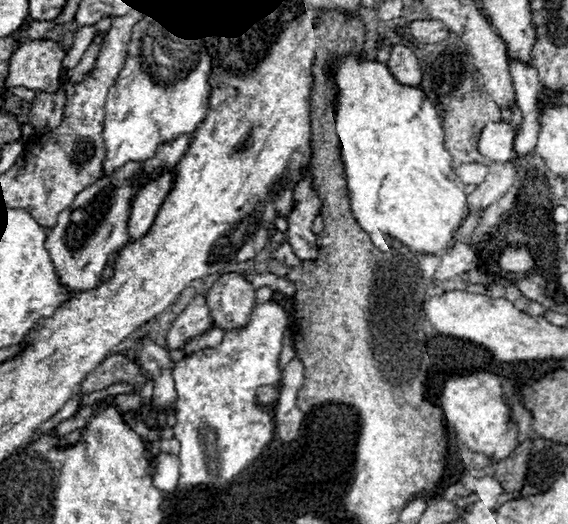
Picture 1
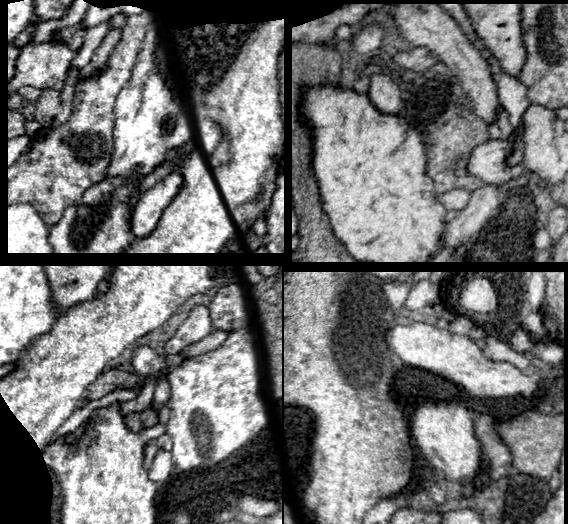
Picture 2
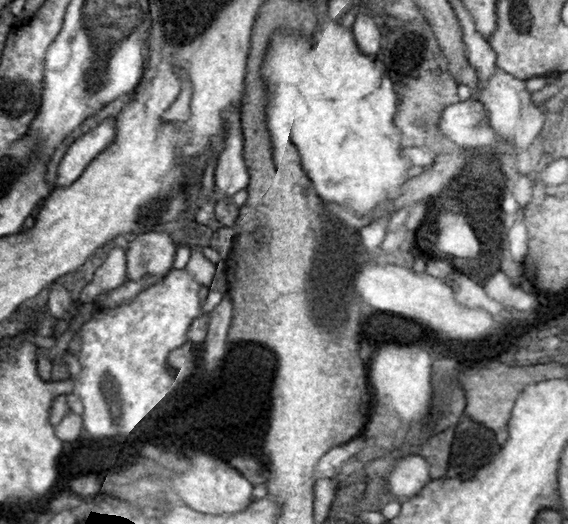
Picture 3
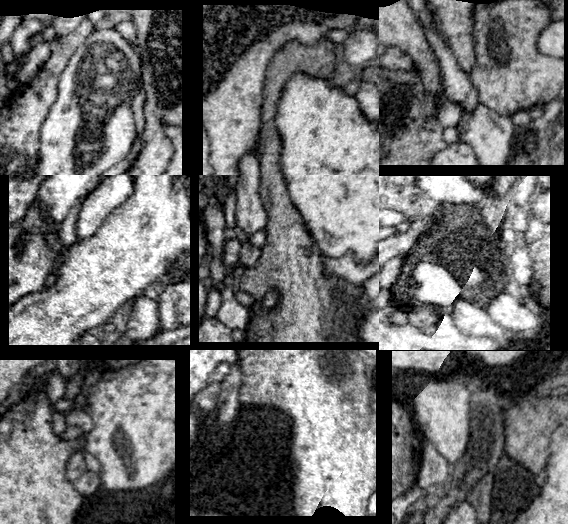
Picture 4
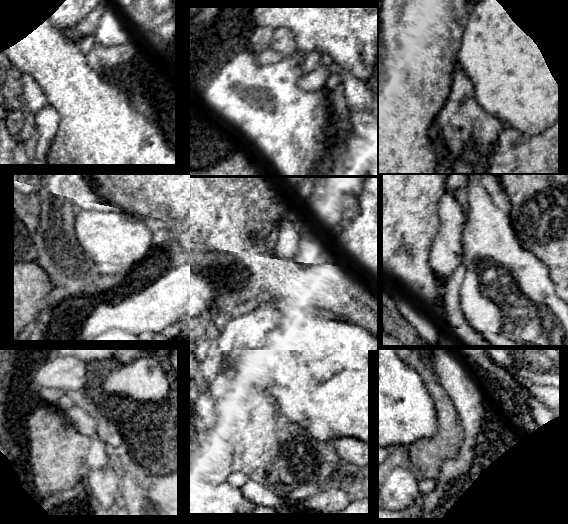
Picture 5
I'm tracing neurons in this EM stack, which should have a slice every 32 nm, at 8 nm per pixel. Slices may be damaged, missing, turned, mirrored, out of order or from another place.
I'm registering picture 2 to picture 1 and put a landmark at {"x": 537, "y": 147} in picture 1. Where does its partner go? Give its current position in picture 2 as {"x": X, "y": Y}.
{"x": 526, "y": 164}

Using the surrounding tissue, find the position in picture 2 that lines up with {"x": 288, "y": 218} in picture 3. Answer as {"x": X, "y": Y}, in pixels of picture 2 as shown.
{"x": 313, "y": 289}

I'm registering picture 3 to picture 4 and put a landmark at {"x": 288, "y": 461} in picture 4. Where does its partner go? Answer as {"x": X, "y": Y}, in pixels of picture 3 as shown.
{"x": 267, "y": 399}

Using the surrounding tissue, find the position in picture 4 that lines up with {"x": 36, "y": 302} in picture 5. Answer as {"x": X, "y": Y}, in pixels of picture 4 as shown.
{"x": 533, "y": 411}

